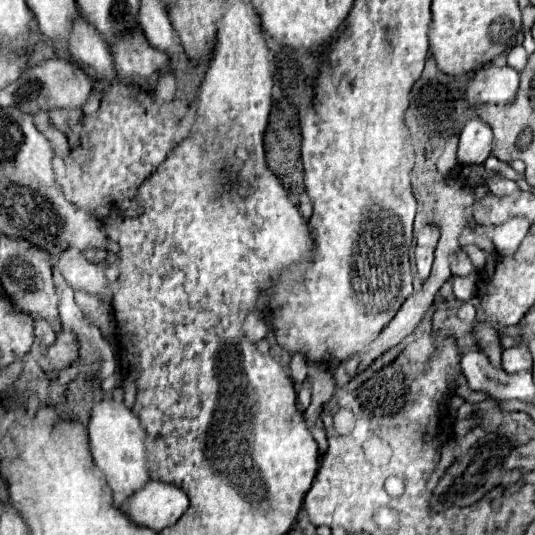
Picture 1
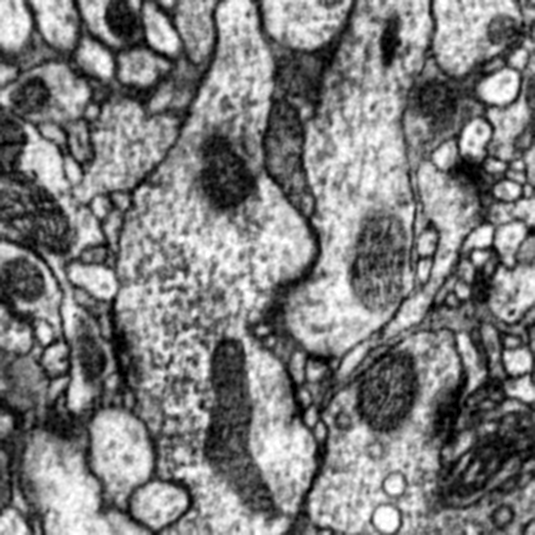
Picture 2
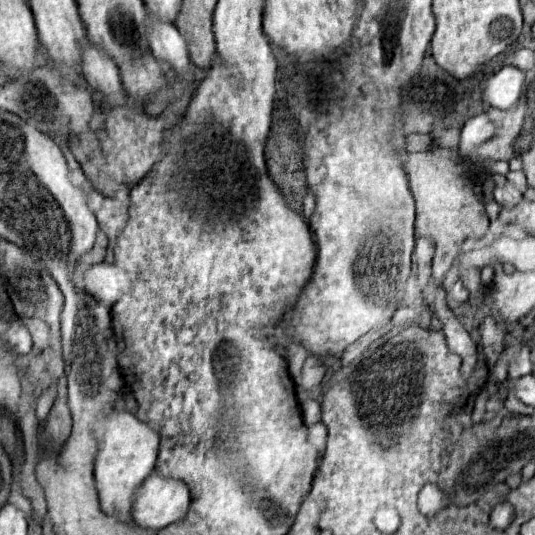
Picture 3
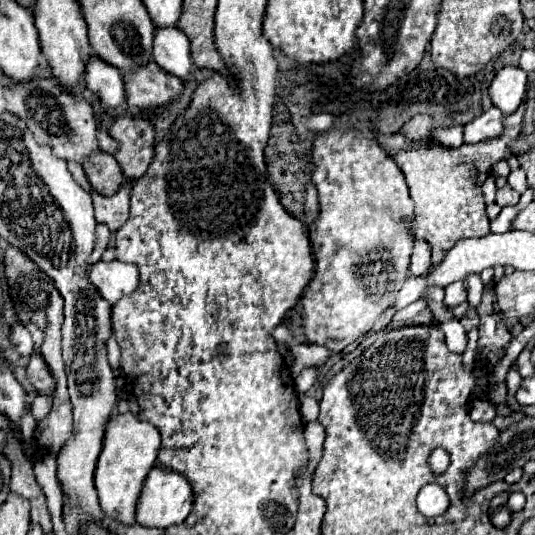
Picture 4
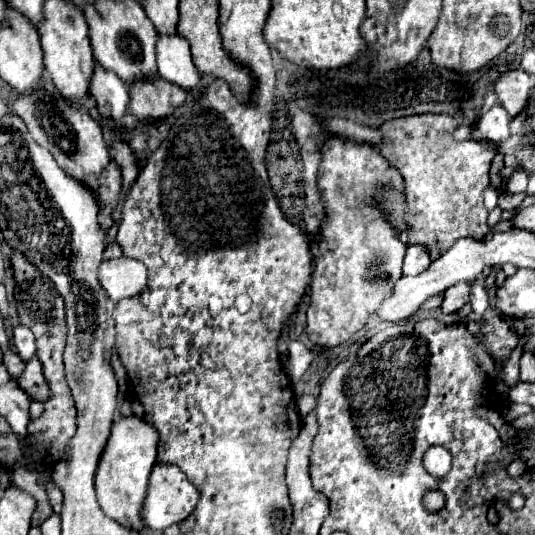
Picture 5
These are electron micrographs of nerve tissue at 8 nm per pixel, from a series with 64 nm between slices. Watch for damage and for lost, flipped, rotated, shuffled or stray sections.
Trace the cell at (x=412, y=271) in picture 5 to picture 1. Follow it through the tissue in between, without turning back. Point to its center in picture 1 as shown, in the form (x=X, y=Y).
(x=428, y=237)

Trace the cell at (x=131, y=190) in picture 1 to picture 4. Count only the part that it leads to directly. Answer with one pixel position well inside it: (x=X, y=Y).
(x=136, y=135)

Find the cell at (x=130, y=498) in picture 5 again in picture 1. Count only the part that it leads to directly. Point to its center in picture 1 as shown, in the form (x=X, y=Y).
(x=117, y=444)

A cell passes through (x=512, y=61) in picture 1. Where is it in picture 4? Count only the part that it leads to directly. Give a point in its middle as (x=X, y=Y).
(x=529, y=63)

